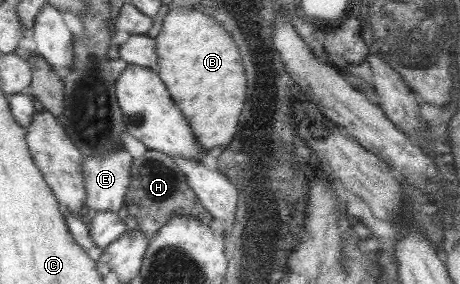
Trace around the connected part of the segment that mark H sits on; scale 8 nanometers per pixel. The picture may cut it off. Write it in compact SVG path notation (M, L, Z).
M147 149L143 155L132 159L131 179L123 197L127 214L135 219L136 228L149 242L167 220L173 216L191 216L203 225L211 223L212 217L205 213L194 194L184 181L183 174L177 170L173 160L165 154Z

